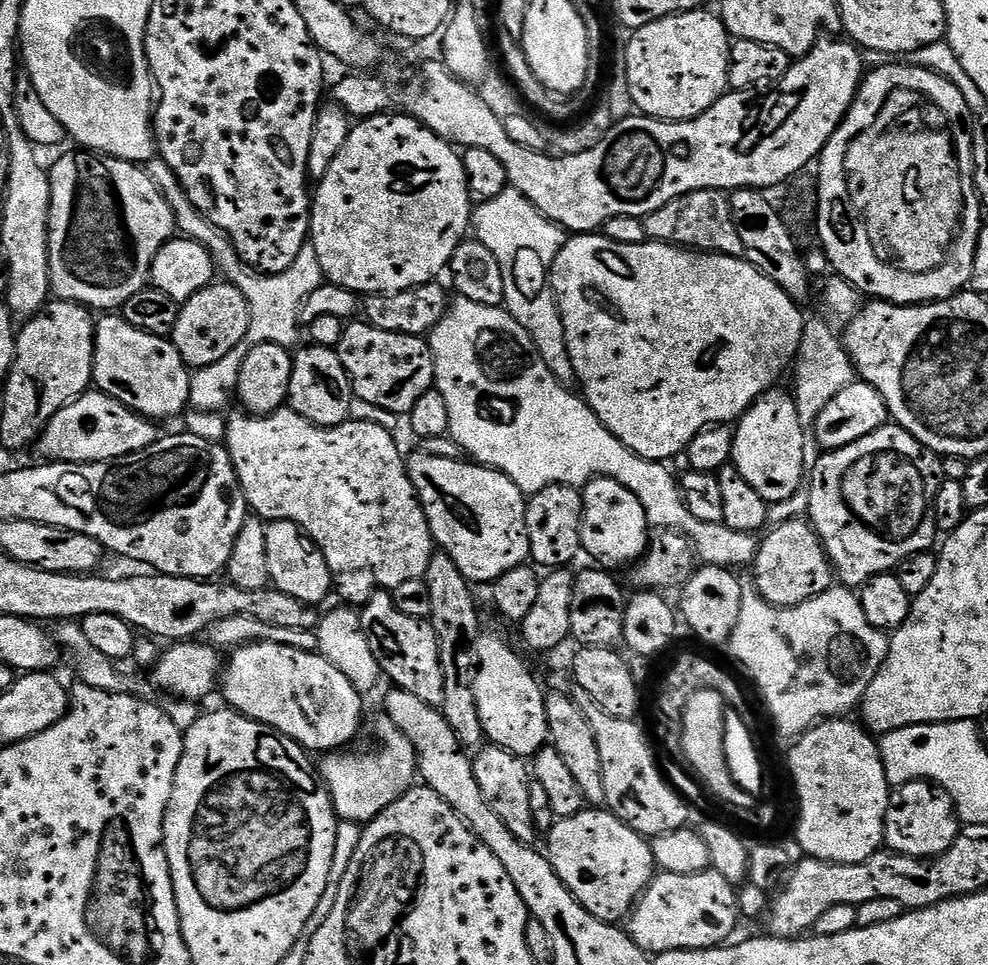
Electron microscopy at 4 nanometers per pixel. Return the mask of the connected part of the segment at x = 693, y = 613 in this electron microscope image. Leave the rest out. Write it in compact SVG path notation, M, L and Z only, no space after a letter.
M706 564L697 567L692 575L684 581L680 596L680 604L678 603L678 612L688 623L688 628L701 640L704 644L724 644L727 645L731 641L734 634L734 626L738 626L738 614L742 614L742 598L746 591L745 585L740 585L740 580L735 571L731 568L723 568L722 566L714 566Z

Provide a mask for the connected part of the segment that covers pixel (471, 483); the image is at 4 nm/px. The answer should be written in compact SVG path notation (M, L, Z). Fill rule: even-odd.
M417 450L412 457L409 455L406 463L408 466L408 477L412 479L416 497L420 499L420 504L424 507L426 522L432 531L432 539L435 547L442 550L450 558L454 558L454 566L458 566L458 570L462 570L462 574L469 582L476 586L479 586L479 584L484 584L484 586L491 585L492 581L502 578L502 574L506 574L506 570L514 570L529 559L530 538L528 537L528 531L526 530L526 510L528 509L526 496L525 493L518 490L518 486L514 486L514 482L510 482L510 478L506 478L506 474L502 474L497 468L486 468L483 464L469 462L464 458L451 460L450 458L435 456L434 454L430 454L423 450Z

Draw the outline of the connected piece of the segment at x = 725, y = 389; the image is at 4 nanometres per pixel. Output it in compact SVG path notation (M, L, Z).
M576 234L571 238L565 239L563 246L560 247L560 253L556 255L556 261L552 263L550 273L550 286L556 291L556 304L560 308L560 317L562 318L562 326L566 330L566 350L570 350L570 362L574 362L574 374L576 375L576 384L582 393L583 399L588 401L588 405L594 410L596 417L602 422L602 426L606 426L606 430L610 430L610 434L614 434L614 438L618 438L625 444L635 456L641 456L647 460L658 460L661 462L671 461L671 456L676 456L685 451L688 443L694 438L694 434L698 434L703 428L713 428L715 424L731 425L733 422L739 421L740 417L747 412L750 405L755 400L760 399L765 392L771 392L777 387L776 384L780 380L780 375L784 371L793 367L796 359L796 353L800 350L802 342L802 334L806 323L806 316L800 313L801 305L795 300L791 300L783 290L776 285L770 278L766 278L766 274L762 274L747 260L738 256L718 256L706 252L697 252L687 248L681 248L674 244L658 244L655 242L645 242L642 244L619 244L614 242L603 234Z

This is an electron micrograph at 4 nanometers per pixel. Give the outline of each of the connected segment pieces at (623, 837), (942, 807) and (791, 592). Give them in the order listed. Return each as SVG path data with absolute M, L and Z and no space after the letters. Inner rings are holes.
M585 810L573 816L557 819L552 829L547 832L546 840L548 840L546 855L554 866L558 878L562 878L570 894L574 894L576 901L587 912L607 924L623 921L631 913L636 907L636 901L658 872L651 843L630 825L620 821L611 810Z
M911 780L899 785L888 797L888 809L884 819L884 844L891 851L907 856L941 856L954 842L954 838L960 833L962 821L956 814L956 804L950 798L950 794L939 784L930 780Z
M797 518L777 524L763 539L759 541L755 561L750 568L750 573L756 579L754 590L763 600L779 608L789 608L833 587L832 561L828 558L820 535L812 529L807 519Z

